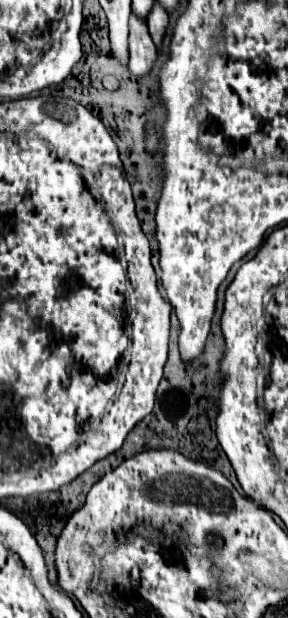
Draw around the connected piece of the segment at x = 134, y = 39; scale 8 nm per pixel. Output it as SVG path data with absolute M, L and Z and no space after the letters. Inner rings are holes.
M130 17L130 73L136 77L136 79L142 79L146 77L154 63L156 63L156 47L150 39L150 33L148 33L148 27L144 25L144 21L140 21L138 17Z

